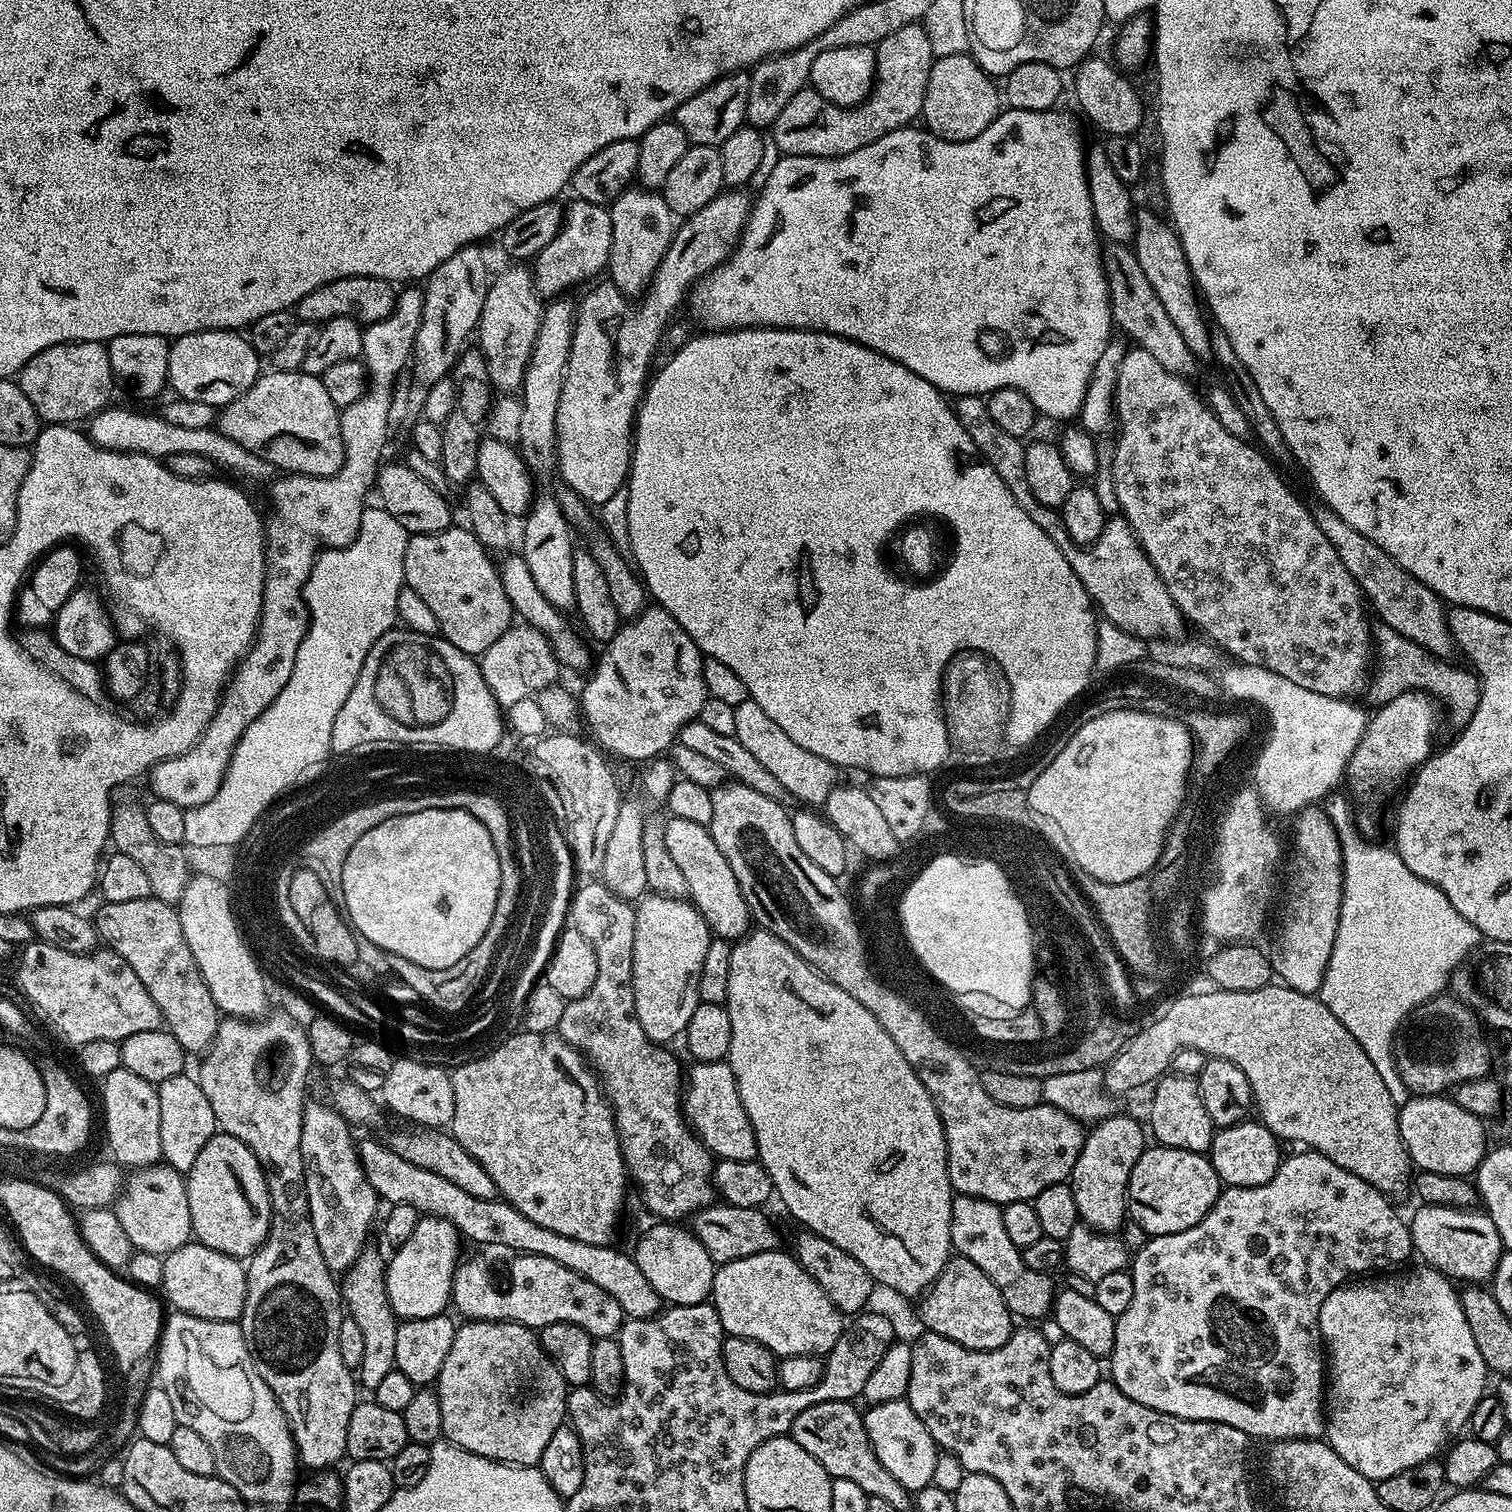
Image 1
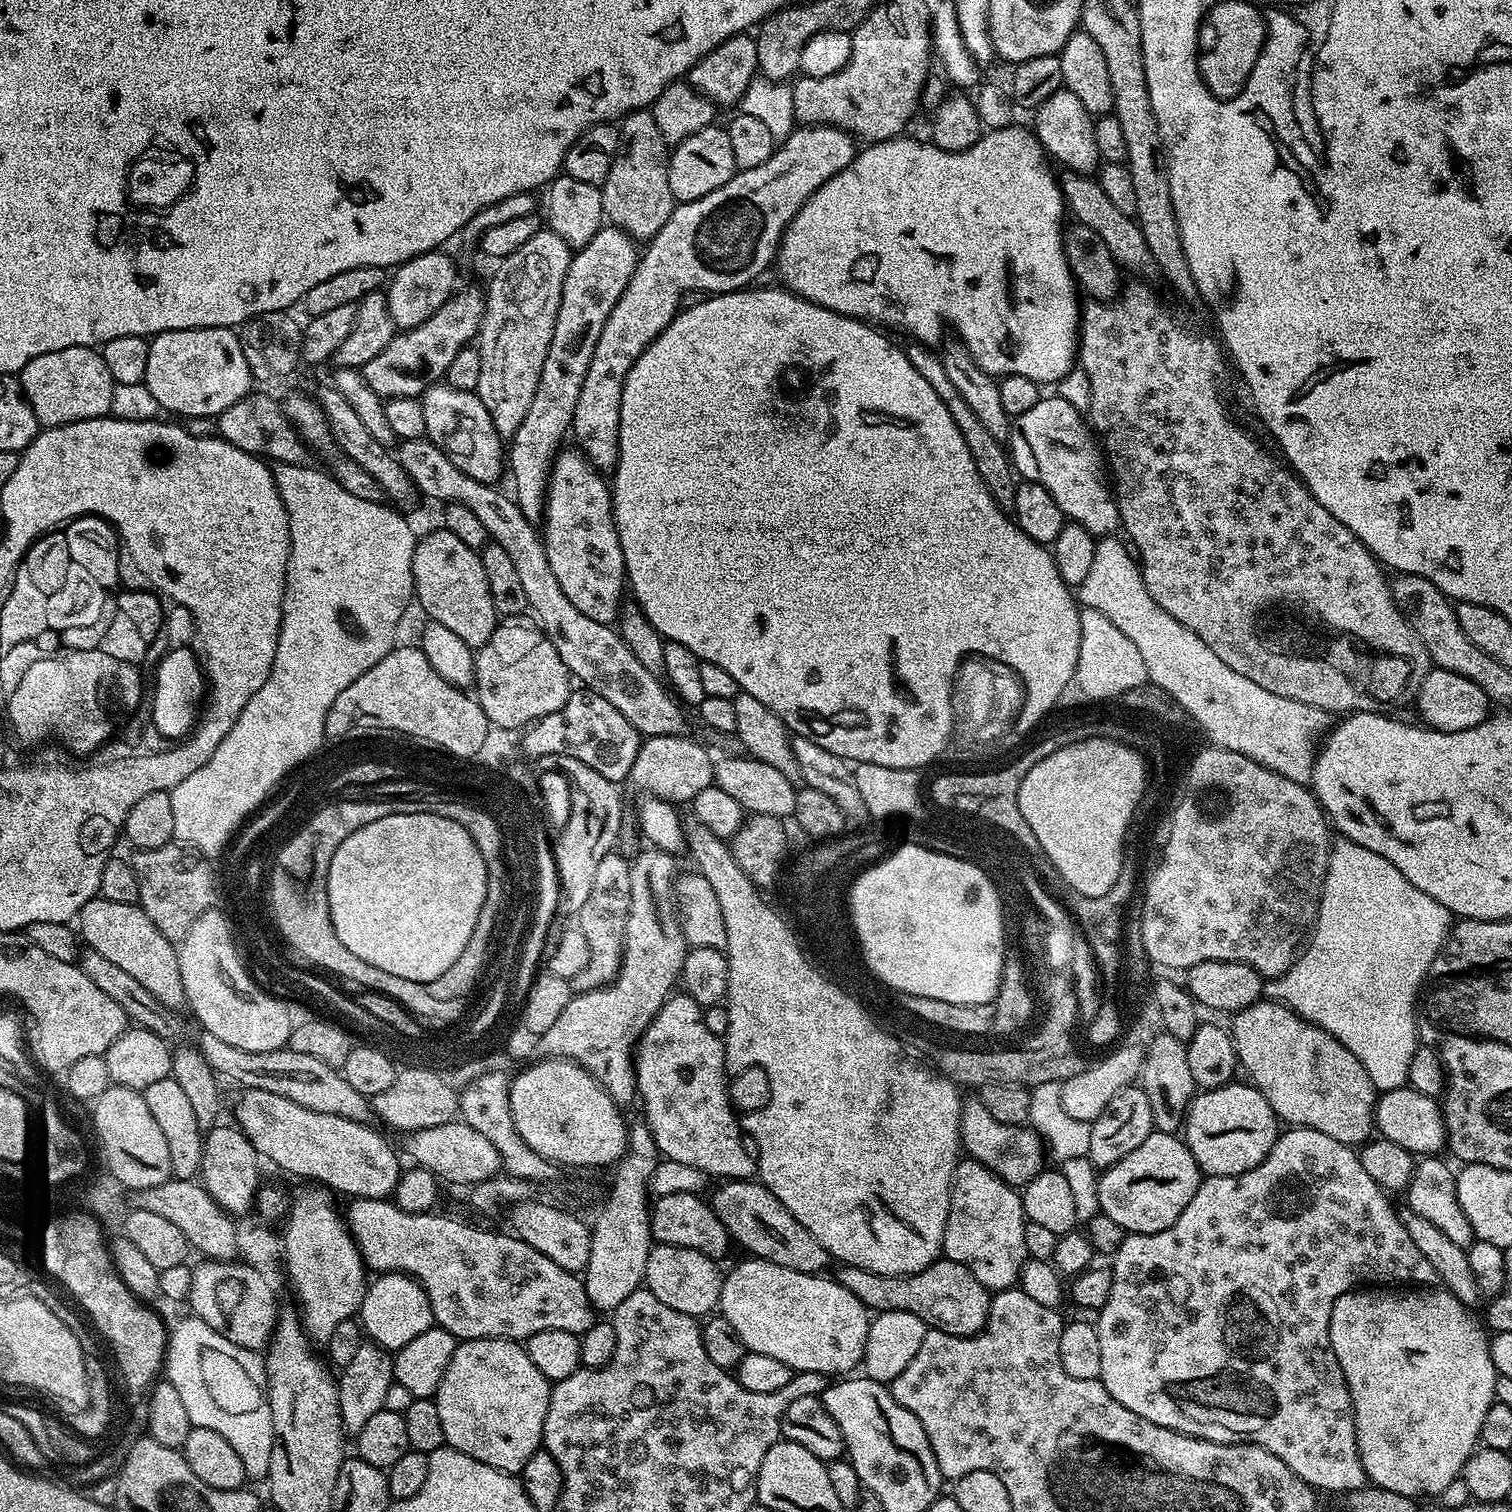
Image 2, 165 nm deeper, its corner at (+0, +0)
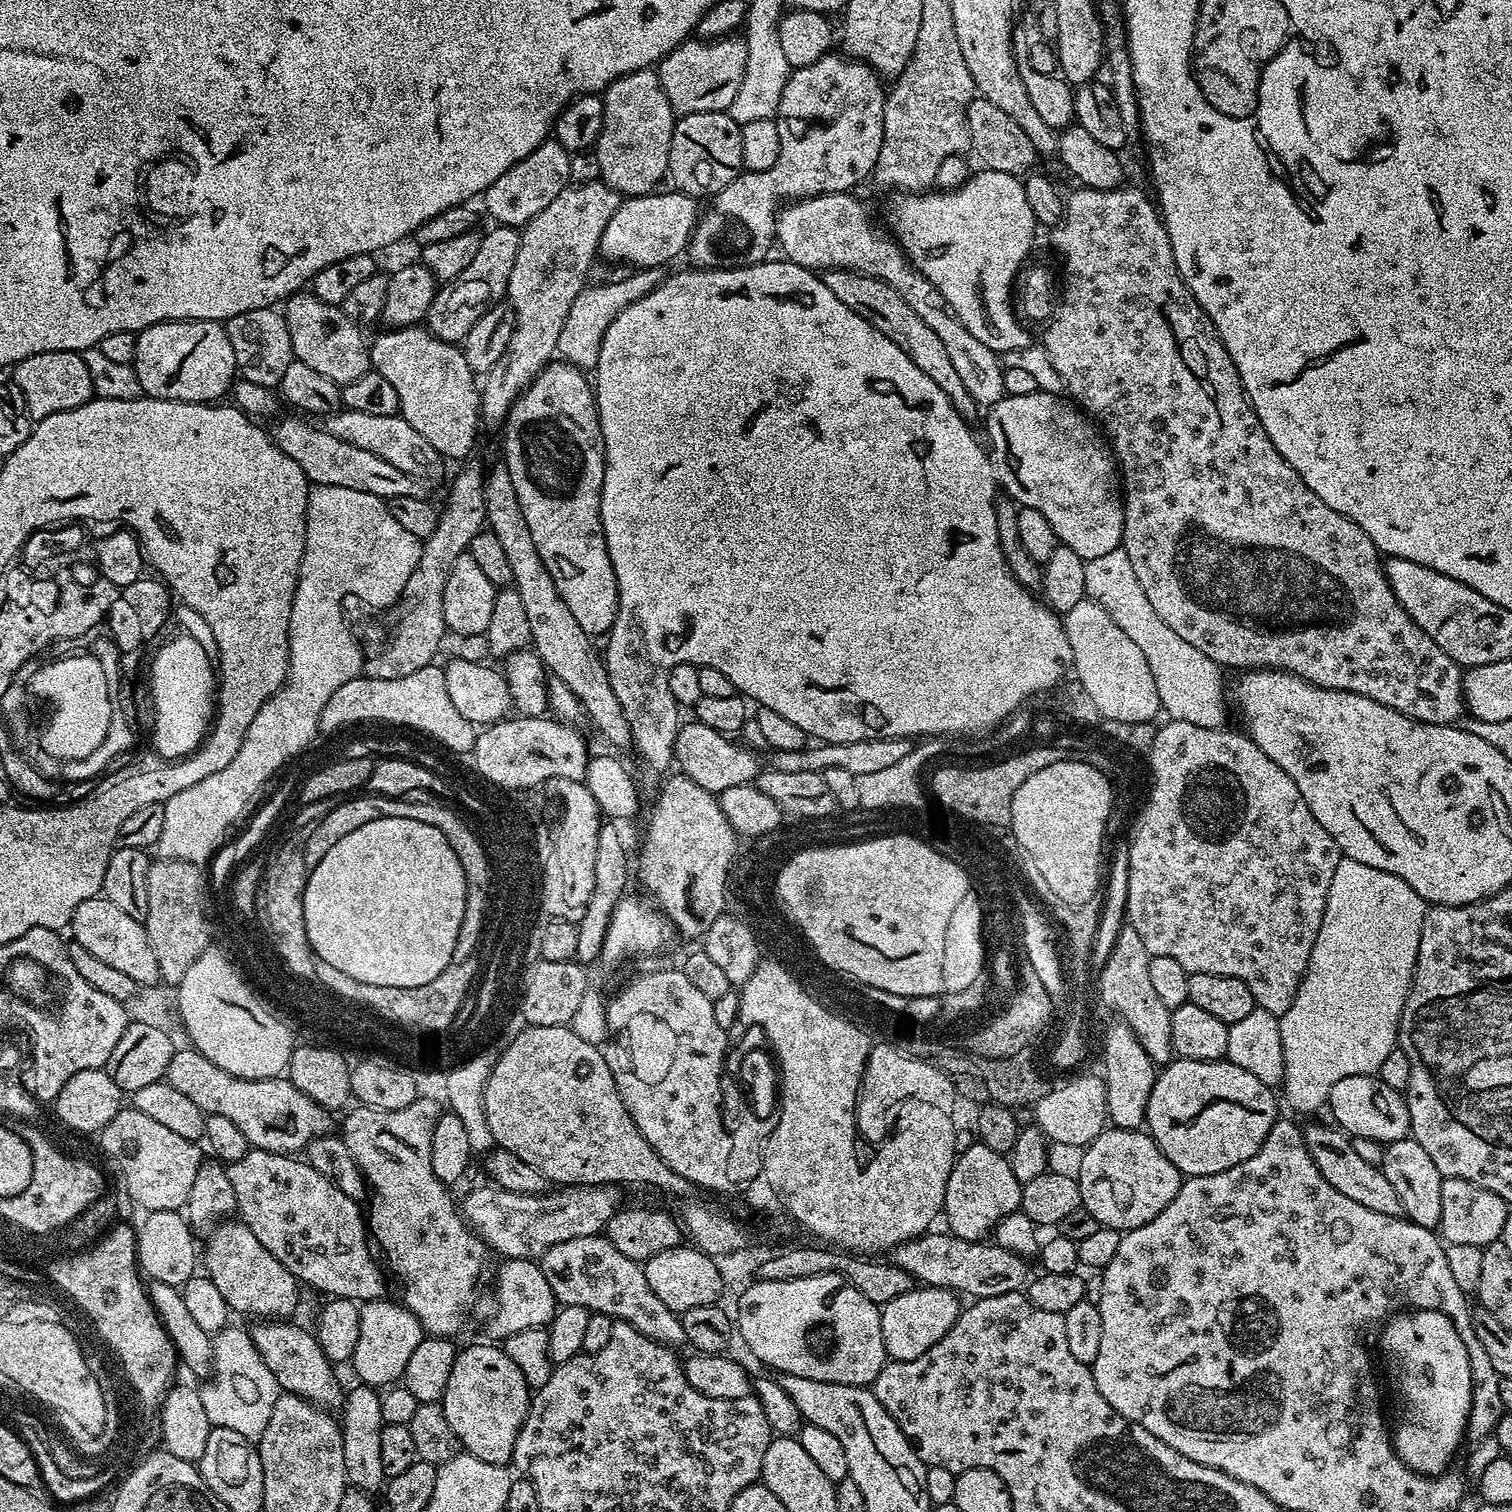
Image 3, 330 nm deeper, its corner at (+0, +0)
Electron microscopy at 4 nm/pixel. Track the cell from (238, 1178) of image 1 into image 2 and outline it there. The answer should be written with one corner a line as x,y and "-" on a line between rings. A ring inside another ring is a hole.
217,1126
205,1135
204,1153
202,1154
204,1163
202,1184
229,1214
248,1211
251,1213
262,1187
262,1181
260,1181
262,1157
239,1127
231,1127

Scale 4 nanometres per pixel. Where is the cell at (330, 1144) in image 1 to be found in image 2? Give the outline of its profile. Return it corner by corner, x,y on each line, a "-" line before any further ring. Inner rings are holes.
323,1187
313,1188
313,1192
304,1192
291,1203
286,1220
288,1230
282,1236
283,1261
290,1288
292,1286
300,1299
298,1312
304,1331
309,1340
324,1346
338,1322
351,1320
359,1313
366,1287
366,1269
341,1209
339,1212
332,1205
333,1197

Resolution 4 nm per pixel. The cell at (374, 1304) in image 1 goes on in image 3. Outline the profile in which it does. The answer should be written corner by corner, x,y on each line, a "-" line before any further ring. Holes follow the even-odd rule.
357,1383
356,1388
348,1388
342,1401
342,1407
338,1412
338,1423
340,1426
340,1438
342,1440
342,1462
346,1466
346,1481
351,1487
358,1488
362,1492
376,1494
383,1489
386,1477
382,1470
382,1458
380,1457
380,1442
385,1422
382,1418
382,1402
380,1392
375,1387

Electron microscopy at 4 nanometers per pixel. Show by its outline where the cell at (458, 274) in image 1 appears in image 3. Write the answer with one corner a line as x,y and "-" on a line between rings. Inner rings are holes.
555,138
543,140
534,151
526,154
526,158
522,158
522,162
510,166
510,170
506,170
498,182
483,192
484,208
496,219
493,221
497,225
523,229
525,224
542,214
542,210
546,210
546,206
550,206
550,202
554,202
554,198
558,198
558,194
569,187
571,177
572,156

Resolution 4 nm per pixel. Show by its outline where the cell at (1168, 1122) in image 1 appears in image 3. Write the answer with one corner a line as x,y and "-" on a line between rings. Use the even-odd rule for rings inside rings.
1125,923
1118,938
1115,939
1113,952
1108,960
1103,961
1100,972
1100,996
1112,1012
1117,1012
1119,1019
1128,1025
1129,1030
1138,1038
1142,1050
1146,1050
1152,1063
1163,1066
1173,1059
1174,1053
1170,1042
1171,1011
1162,1006
1154,986
1150,983
1150,956
1142,938
1134,931
1134,926

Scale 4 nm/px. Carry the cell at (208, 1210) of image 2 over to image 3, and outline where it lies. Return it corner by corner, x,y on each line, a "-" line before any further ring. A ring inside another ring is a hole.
224,1220
216,1227
202,1248
202,1268
218,1286
233,1313
241,1312
252,1318
288,1318
296,1308
296,1277
278,1262
240,1220

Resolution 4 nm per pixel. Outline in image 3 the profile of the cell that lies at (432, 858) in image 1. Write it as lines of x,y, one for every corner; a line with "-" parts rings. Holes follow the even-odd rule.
382,816
376,821
368,822
364,826
346,834
341,841
335,842
320,862
310,868
304,881
304,921
308,945
314,953
315,959
329,963
335,969
342,971
358,982
369,983
373,986
387,988
413,988
426,986
426,982
434,982
446,970
454,954
455,938
458,928
462,925
463,911
466,909
466,874
464,860
455,852
453,841
442,834
434,826
426,826
426,822
414,822
414,818
386,818

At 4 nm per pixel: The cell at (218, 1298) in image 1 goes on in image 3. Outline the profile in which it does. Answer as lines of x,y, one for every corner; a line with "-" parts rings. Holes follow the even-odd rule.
268,1318
263,1322
253,1323
256,1325
250,1328
252,1342
262,1362
266,1362
266,1370
274,1374
277,1384
285,1393
309,1400
321,1410
339,1409
346,1392
343,1387
340,1389
340,1380
336,1377
337,1369
326,1358
326,1354
322,1354
322,1346
318,1346
315,1335
309,1329
307,1332
296,1324
288,1323
292,1322

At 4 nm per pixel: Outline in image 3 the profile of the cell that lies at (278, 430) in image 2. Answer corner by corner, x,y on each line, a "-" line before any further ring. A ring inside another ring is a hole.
288,415
292,416
284,416
273,422
270,435
282,454
290,454
290,458
294,458
298,466
302,466
306,478
313,485
346,486
346,490
362,490
365,494
374,494
386,501
425,495
425,481
402,474
402,470
390,466
390,462
378,458
378,454
370,454
359,446
350,446
350,442
342,442
342,438
334,438
334,434
327,432
322,426
316,425
315,428
314,425
307,424
312,422
299,415

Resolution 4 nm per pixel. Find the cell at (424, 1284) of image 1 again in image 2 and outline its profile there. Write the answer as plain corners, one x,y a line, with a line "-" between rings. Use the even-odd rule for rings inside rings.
386,1272
375,1277
376,1281
369,1283
364,1290
364,1297
360,1303
358,1319
363,1327
365,1337
371,1343
380,1348
386,1348
389,1352
395,1354
400,1351
406,1342
411,1342
413,1338
418,1338
427,1328
433,1327
432,1307
430,1298
426,1290
421,1286
413,1276
406,1276
403,1272

